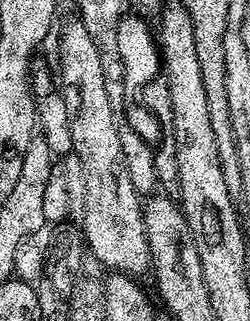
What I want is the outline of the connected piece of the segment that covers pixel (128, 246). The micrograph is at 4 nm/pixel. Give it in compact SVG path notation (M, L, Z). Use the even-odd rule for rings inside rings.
M79 19L67 22L61 29L59 92L69 116L72 152L82 160L86 179L86 210L79 221L84 244L92 260L98 261L106 270L124 273L134 279L144 278L144 273L146 276L150 272L151 262L141 214L143 203L127 173L123 147L120 146L119 121L113 118L115 110L107 99L99 51Z

